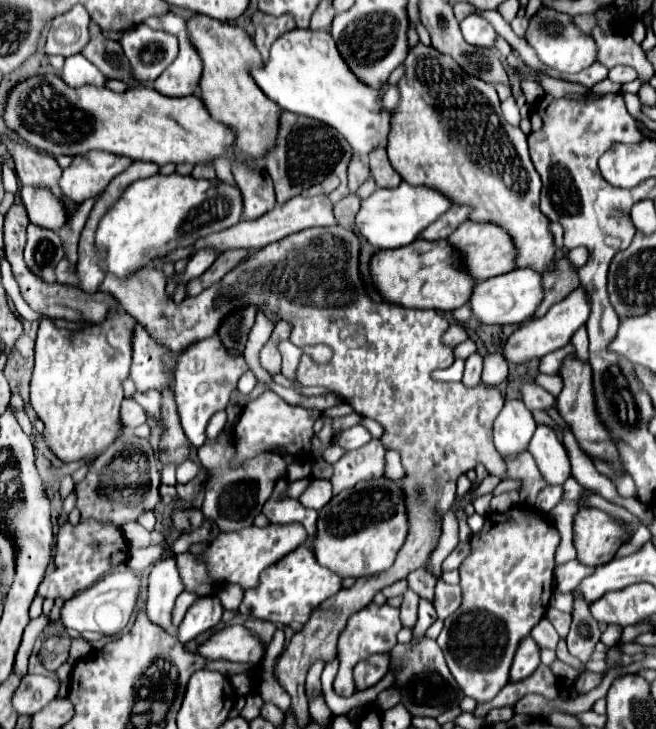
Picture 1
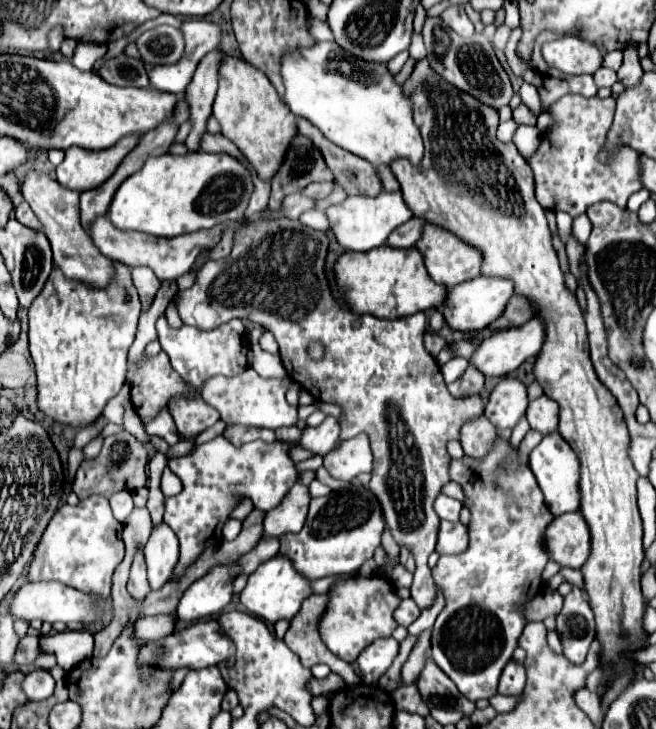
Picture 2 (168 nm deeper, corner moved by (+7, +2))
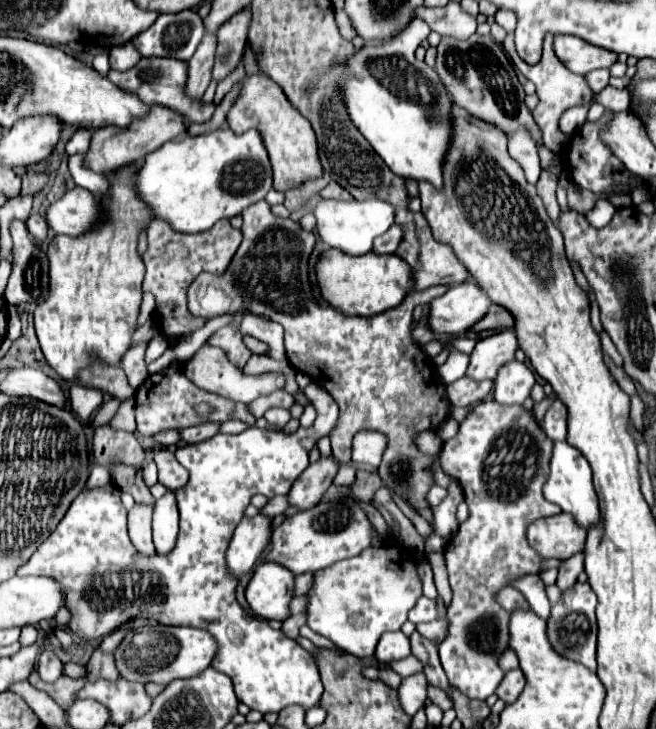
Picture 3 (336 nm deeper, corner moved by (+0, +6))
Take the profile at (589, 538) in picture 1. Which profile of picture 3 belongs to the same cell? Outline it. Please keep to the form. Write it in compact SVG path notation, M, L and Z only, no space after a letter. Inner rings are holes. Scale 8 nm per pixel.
M562 512L558 516L540 518L530 524L528 542L544 556L566 560L584 552L586 530L574 520L574 516Z

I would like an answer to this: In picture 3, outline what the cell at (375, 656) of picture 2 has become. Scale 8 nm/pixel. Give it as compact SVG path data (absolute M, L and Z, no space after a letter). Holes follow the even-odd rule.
M386 632L382 634L378 646L376 646L376 658L382 664L388 664L392 660L402 660L410 656L410 638L398 632Z

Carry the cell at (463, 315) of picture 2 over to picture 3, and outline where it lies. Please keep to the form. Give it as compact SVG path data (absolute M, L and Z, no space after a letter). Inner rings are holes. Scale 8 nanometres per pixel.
M454 284L444 296L430 304L428 324L436 334L462 336L488 314L490 306L490 296L478 284Z

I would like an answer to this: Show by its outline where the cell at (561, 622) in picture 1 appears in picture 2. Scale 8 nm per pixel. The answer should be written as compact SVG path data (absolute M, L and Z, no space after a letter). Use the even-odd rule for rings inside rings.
M545 590L541 594L537 594L531 602L527 602L527 606L523 608L523 614L527 614L527 622L535 622L535 620L543 620L545 616L557 616L563 604L563 596L555 590Z

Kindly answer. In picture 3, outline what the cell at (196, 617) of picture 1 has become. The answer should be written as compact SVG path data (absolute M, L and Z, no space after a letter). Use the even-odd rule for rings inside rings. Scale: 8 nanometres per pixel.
M260 514L254 518L244 518L238 524L226 552L226 566L232 578L242 580L252 570L256 558L270 540L270 534L270 518Z

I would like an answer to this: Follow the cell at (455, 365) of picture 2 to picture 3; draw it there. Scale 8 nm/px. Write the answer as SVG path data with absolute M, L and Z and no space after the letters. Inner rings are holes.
M450 348L448 360L442 366L438 366L438 376L442 378L444 384L452 384L452 382L460 380L466 374L468 364L470 364L470 356L462 354L462 352L454 350L454 348Z

